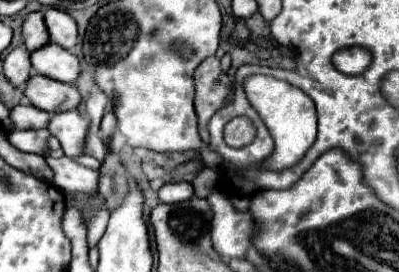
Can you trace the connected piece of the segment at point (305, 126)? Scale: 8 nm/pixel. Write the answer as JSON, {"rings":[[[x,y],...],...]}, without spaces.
{"rings":[[[252,75],[245,80],[243,86],[251,107],[259,113],[273,140],[276,140],[275,151],[273,157],[267,161],[267,167],[287,169],[295,165],[305,155],[305,151],[313,145],[317,135],[315,103],[301,89],[269,75]]]}

